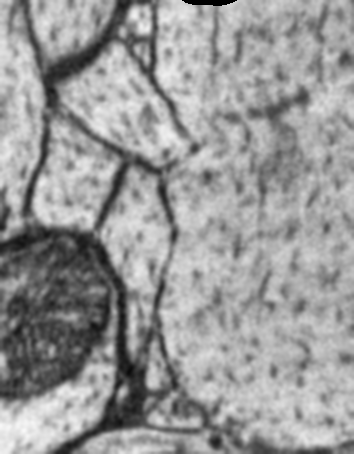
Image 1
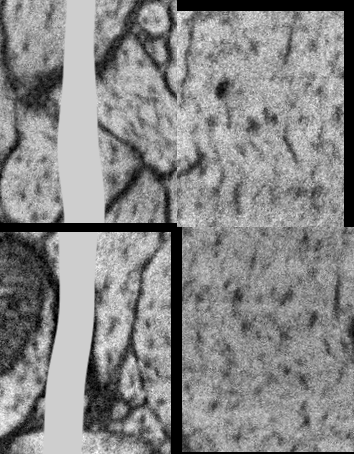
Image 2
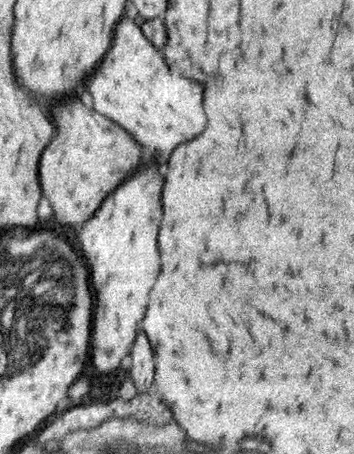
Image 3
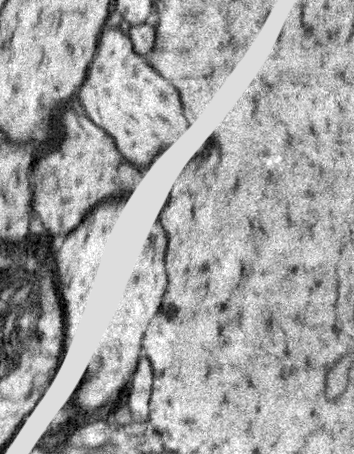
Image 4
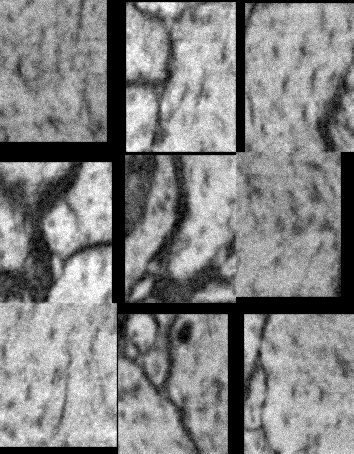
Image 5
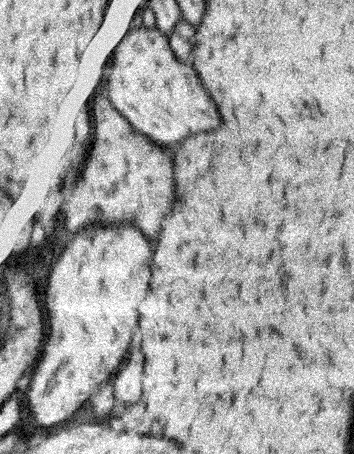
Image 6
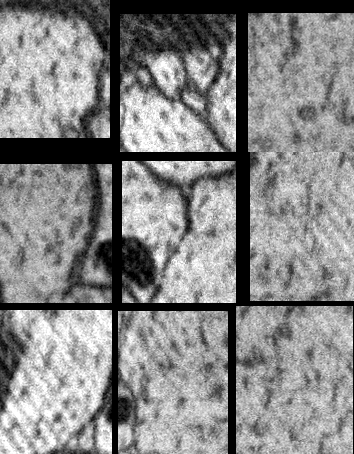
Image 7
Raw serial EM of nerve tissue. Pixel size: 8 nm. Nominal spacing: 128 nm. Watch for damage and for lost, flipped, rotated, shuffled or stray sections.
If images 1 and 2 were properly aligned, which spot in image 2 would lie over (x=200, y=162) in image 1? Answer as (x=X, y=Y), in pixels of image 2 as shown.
(x=192, y=179)

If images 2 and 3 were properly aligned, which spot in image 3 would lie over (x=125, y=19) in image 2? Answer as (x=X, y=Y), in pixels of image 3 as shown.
(x=119, y=3)

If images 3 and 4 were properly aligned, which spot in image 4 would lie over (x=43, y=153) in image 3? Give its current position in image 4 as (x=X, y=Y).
(x=30, y=159)

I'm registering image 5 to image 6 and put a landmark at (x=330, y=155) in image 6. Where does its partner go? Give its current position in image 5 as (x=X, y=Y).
(x=82, y=317)

